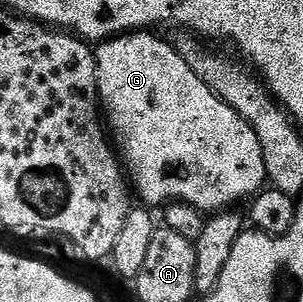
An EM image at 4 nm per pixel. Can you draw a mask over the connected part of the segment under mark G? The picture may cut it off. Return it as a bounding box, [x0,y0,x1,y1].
[95,31,267,215]

